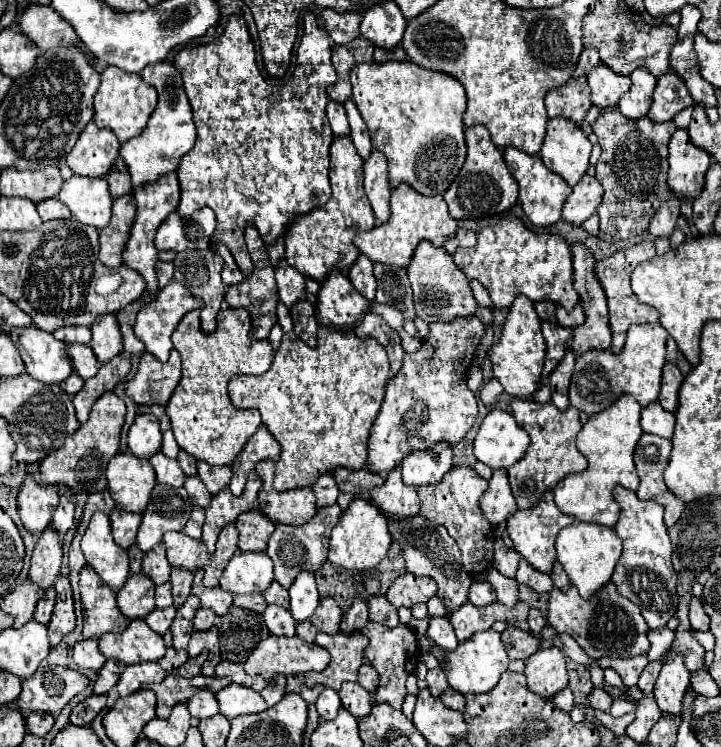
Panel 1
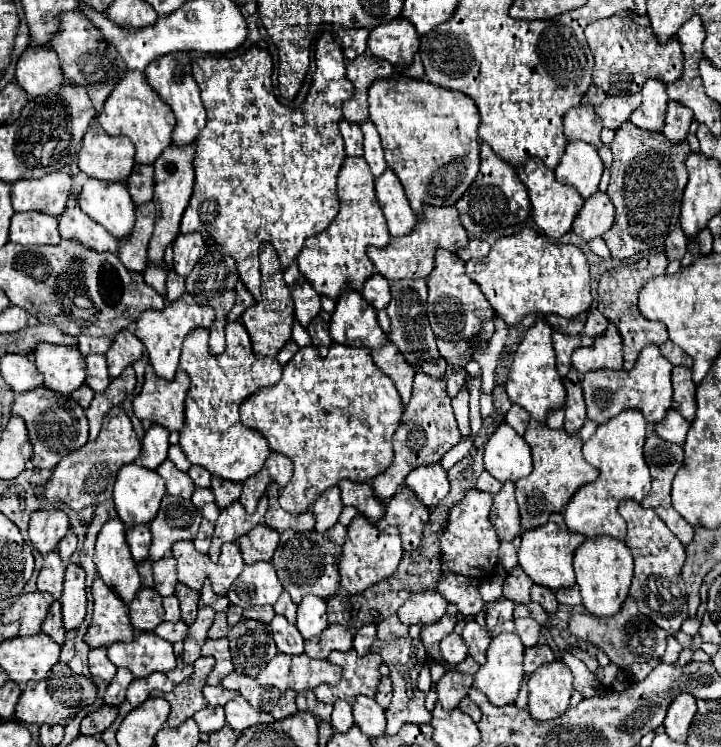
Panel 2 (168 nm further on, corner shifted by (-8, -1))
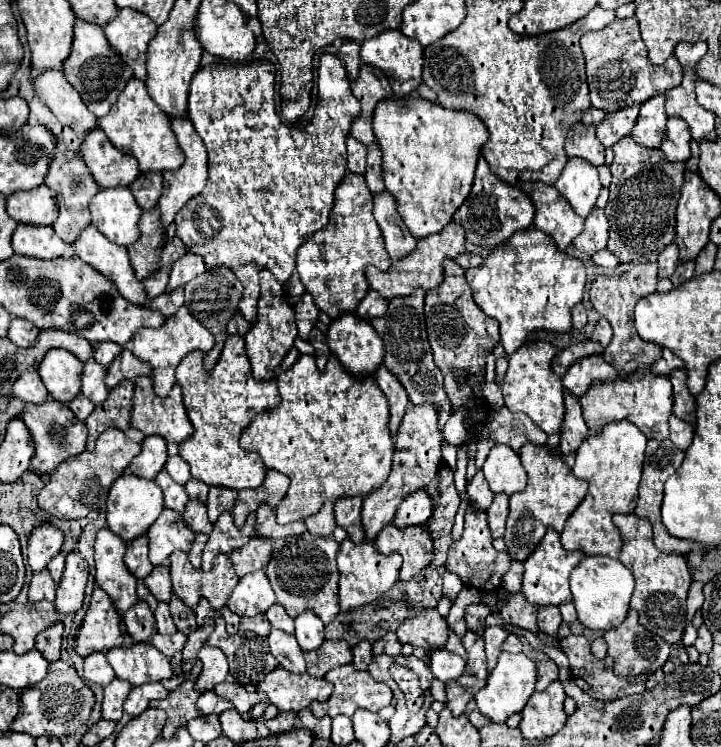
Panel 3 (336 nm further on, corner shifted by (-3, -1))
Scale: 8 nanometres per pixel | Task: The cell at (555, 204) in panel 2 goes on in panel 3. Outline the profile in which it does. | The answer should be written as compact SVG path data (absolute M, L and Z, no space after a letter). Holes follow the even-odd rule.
M527 181L521 183L521 189L531 197L535 209L533 225L553 237L555 245L561 247L561 251L567 249L567 245L583 231L583 221L573 207L567 203L567 199L547 183L539 181Z

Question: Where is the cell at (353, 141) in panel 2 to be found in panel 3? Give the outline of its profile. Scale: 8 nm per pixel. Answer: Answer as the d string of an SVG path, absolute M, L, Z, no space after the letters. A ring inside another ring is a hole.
M351 135L347 137L347 167L353 173L363 175L365 173L365 155L367 155L367 147L363 143L359 143L357 139L353 139Z

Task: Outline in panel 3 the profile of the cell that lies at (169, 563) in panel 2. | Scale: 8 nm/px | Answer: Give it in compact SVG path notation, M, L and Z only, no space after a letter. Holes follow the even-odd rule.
M159 565L155 567L147 577L145 577L145 585L149 587L149 591L155 595L157 601L169 601L171 597L171 577L169 577L169 567L167 565Z

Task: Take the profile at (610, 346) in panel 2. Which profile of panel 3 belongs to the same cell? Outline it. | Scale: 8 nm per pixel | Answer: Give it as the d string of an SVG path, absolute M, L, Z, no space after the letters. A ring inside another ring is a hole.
M591 355L585 357L577 363L573 363L565 377L563 377L563 385L565 389L569 389L573 395L583 395L583 391L587 391L587 387L595 381L605 381L605 379L617 379L617 371L615 367L611 367L609 363L605 363L603 355Z

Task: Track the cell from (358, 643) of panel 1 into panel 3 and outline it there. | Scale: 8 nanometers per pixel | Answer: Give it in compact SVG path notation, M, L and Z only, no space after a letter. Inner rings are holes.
M353 663L339 665L325 675L333 683L333 693L327 701L313 701L311 711L321 715L353 715L355 709L365 707L369 711L379 711L391 703L391 689L371 677L369 671L357 671Z

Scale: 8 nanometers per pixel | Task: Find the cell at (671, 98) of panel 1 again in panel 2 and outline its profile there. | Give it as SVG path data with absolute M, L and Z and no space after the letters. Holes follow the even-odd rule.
M670 101L668 103L668 113L666 113L666 127L664 127L664 137L670 143L682 143L688 137L688 129L692 123L692 111L680 103Z

